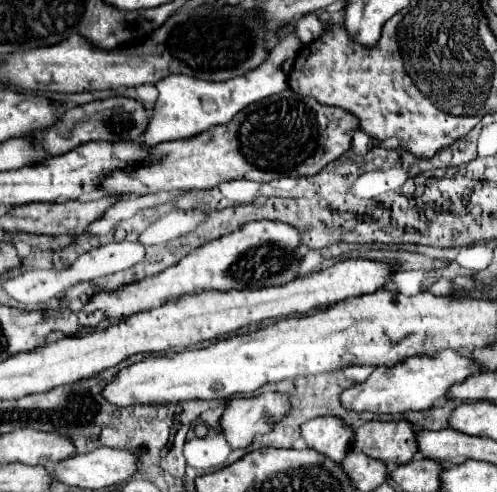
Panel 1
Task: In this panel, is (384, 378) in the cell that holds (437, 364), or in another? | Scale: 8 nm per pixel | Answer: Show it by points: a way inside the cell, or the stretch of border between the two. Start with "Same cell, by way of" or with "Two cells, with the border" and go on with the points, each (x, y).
Same cell, by way of (434, 372)

